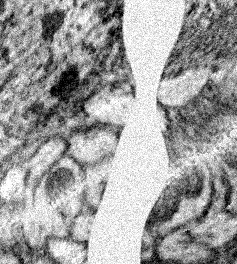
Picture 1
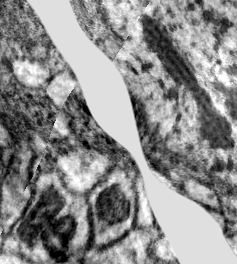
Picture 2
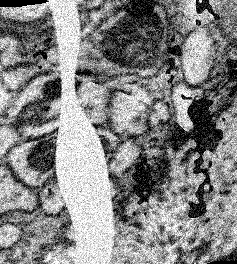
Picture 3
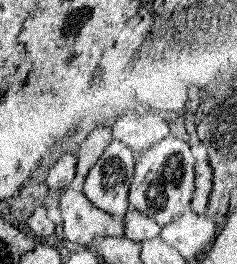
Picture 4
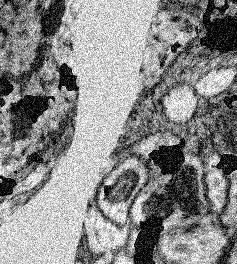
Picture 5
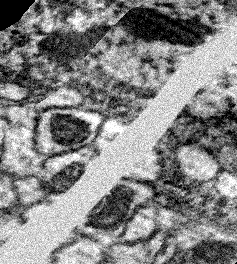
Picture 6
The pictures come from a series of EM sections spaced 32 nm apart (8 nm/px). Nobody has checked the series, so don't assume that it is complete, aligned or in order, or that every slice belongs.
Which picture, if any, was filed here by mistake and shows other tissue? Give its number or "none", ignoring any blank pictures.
none

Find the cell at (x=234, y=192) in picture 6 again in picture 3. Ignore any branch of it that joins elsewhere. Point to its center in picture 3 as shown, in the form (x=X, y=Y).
(x=196, y=56)

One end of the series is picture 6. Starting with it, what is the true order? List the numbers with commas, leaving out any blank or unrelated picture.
6, 2, 5, 4, 1, 3

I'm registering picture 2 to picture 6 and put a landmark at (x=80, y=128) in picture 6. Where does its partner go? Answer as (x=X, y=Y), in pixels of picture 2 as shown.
(x=110, y=198)

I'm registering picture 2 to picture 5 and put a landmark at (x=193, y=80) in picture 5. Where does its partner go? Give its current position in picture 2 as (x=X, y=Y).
(x=58, y=67)

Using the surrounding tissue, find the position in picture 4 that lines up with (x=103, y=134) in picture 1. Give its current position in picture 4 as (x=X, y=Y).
(x=148, y=118)

